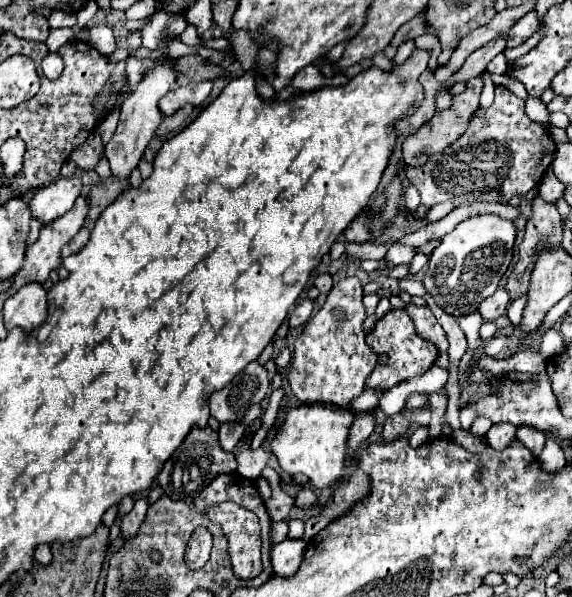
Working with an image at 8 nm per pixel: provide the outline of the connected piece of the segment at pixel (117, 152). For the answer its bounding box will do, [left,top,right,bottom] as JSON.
[105,55,177,179]

